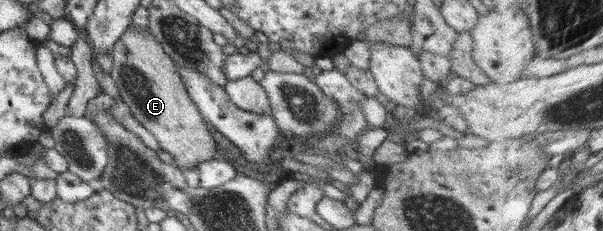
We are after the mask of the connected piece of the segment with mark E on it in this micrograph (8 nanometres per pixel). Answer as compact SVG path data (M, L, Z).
M129 26L113 46L112 60L112 71L109 74L118 87L119 97L128 104L136 121L154 135L159 147L164 152L171 154L174 158L174 165L179 169L183 166L192 168L201 162L215 159L214 154L217 145L206 127L204 118L192 102L185 84L178 74L174 60L164 52L162 45L148 29L143 30L143 28Z

